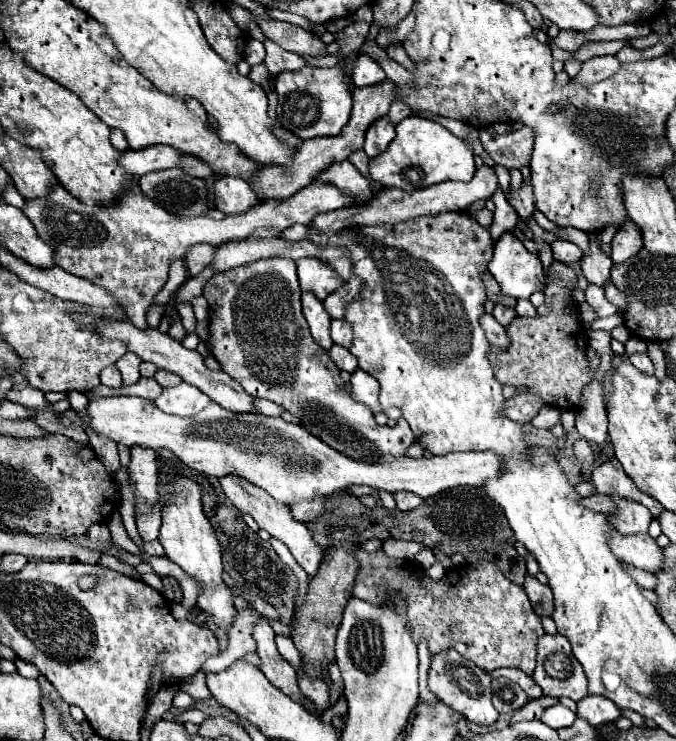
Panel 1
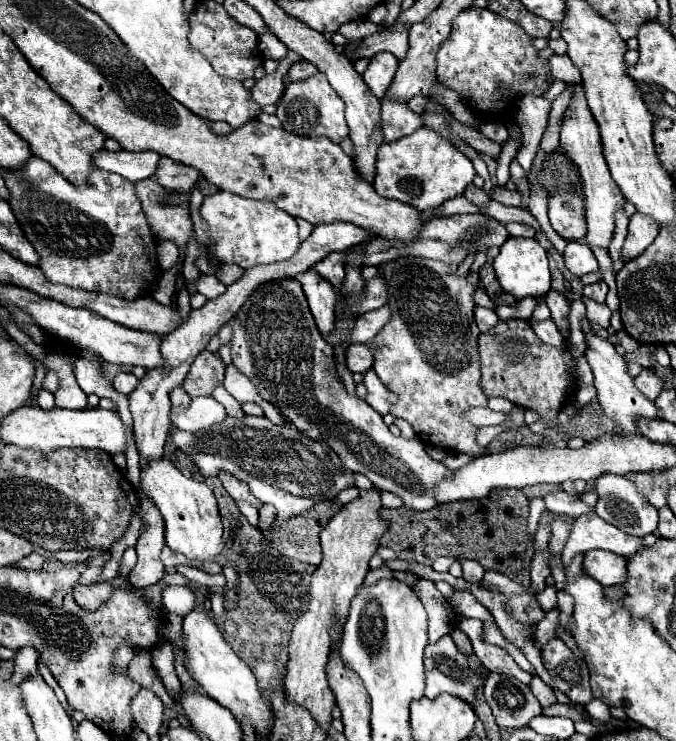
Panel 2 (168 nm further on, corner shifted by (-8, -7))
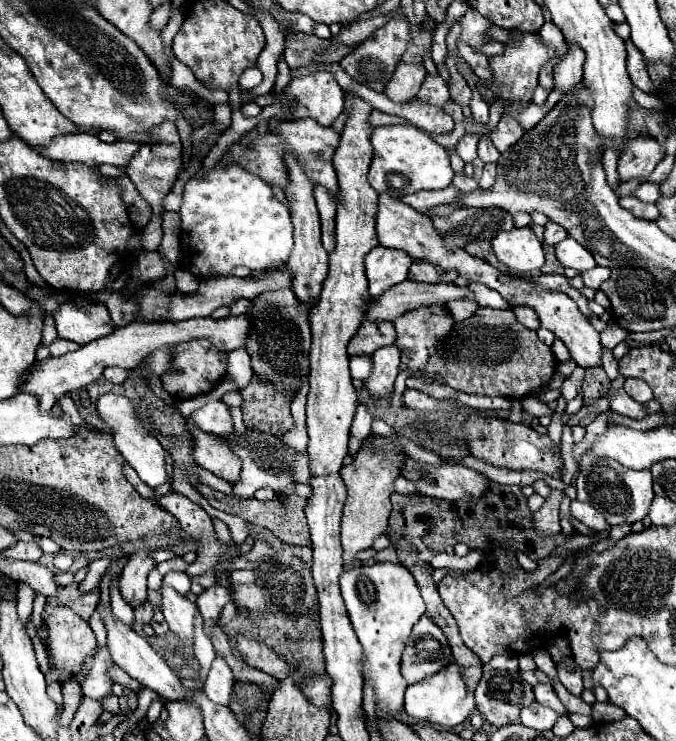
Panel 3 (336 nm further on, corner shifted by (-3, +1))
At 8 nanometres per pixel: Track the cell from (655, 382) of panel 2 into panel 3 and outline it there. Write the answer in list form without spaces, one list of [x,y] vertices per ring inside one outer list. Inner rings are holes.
[[[627,378],[623,388],[625,388],[625,392],[629,392],[629,394],[631,394],[631,398],[639,400],[641,404],[643,404],[643,402],[649,402],[649,400],[653,398],[653,392],[651,392],[651,388],[649,388],[649,386],[647,386],[643,380]]]

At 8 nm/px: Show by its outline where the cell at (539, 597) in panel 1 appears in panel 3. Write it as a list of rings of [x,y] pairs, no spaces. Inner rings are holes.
[[[553,488],[551,494],[547,496],[545,504],[535,512],[535,528],[543,536],[555,536],[561,532],[559,526],[559,504],[563,500],[565,492]]]

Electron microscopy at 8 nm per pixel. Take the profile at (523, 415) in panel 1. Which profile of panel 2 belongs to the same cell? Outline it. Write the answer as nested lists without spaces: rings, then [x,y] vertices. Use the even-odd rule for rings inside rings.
[[[472,408],[466,412],[466,420],[476,426],[502,426],[508,420],[508,414],[494,412],[490,408]]]

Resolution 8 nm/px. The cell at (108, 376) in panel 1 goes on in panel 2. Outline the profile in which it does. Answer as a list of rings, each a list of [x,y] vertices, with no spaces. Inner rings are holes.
[[[120,372],[116,378],[114,378],[114,388],[122,394],[130,394],[134,388],[138,386],[138,378],[132,374],[132,372]]]

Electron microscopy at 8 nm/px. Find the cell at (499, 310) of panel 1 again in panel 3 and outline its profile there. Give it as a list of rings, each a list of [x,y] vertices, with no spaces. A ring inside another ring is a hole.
[[[541,274],[541,276],[535,278],[535,282],[543,284],[547,290],[555,290],[555,292],[567,294],[569,298],[575,300],[575,304],[579,306],[579,310],[581,310],[585,316],[591,316],[591,312],[589,312],[589,308],[587,308],[587,298],[585,298],[579,290],[575,290],[575,288],[569,284],[567,276],[559,276],[559,274]]]

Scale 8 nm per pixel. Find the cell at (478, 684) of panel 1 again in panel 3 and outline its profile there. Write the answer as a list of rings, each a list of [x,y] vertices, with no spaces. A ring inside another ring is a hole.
[[[421,616],[405,642],[401,656],[403,678],[407,680],[407,684],[415,684],[423,680],[423,676],[435,674],[451,662],[453,656],[445,634],[435,622],[431,622],[431,618]]]

